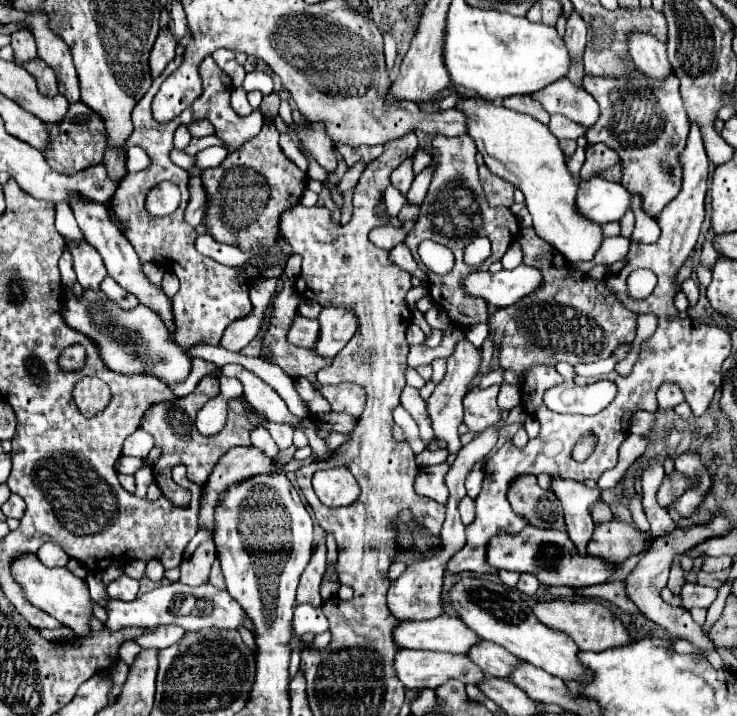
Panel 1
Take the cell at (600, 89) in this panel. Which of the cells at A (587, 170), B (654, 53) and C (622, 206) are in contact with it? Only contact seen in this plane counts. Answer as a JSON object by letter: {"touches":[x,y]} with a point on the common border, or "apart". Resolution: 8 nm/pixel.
{"A":{"touches":[608,147]},"B":{"touches":[649,76]},"C":{"touches":[625,188]}}

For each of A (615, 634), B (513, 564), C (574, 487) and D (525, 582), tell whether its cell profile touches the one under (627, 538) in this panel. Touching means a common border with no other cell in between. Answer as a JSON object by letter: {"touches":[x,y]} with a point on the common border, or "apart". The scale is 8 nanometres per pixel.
{"A":"apart","B":{"touches":[602,557]},"C":{"touches":[589,538]},"D":"apart"}

